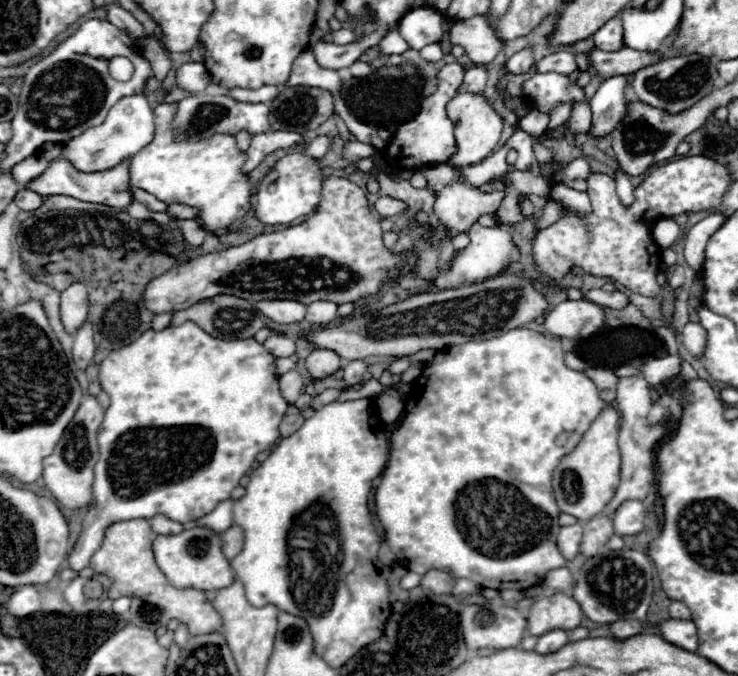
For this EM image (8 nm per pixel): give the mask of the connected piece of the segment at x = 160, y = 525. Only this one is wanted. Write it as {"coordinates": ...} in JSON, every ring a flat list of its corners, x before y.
{"coordinates":[[158,514,158,516,154,516,152,520,150,520,150,524,152,524,152,530,156,532,156,534,176,534,176,532,182,532,182,524,180,522,174,522,174,520,170,520,170,518,166,518,166,516,162,516,162,514]]}

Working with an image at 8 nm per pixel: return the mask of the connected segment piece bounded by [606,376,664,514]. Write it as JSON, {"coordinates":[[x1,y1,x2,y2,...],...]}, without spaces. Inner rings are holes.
{"coordinates":[[632,376,632,378,620,378,618,384,618,396,616,396,616,408,622,414,622,428,620,428,620,454,622,454,622,470,620,470,620,486,606,506,606,514,616,512,616,508,624,500,644,500,654,486,656,474,654,474,654,448,664,436,664,426,648,426,646,416,652,408,652,398,650,398,650,384,642,376]]}

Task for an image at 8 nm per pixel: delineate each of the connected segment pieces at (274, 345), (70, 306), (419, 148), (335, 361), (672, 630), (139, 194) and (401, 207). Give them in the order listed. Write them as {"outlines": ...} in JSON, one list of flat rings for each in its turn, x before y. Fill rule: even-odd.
{"outlines":[[[272,334,272,336,264,342,264,348,268,348,268,352,272,352,272,356,276,356,276,358,290,356,290,354,296,352,294,340,288,338,288,336,278,336,278,334]],[[74,282,62,292,62,304,60,304,60,316,62,324,68,334,76,334,76,328,80,324,86,324,88,316,88,294,86,286,80,282]],[[460,62,446,64,444,68,438,70,438,74,436,74,436,92,432,96,424,98,418,116,414,120,410,120,408,124,402,124,394,132,394,136,388,144,386,154,390,156,390,160,394,160,394,164,398,168,414,170,414,168,422,168,422,166,448,164,450,158,456,154,454,126,452,126,450,118,446,116,446,104,462,88,462,78,464,78,464,68,462,68]],[[316,348,306,358,306,368,312,378,326,378,334,374,340,366,342,366,340,356,334,350,326,350,326,348]],[[670,618,666,622,660,622,660,630,664,634,664,640,668,640,680,648,686,648,690,652,698,650,698,632,696,632,694,622]],[[132,187,131,192,135,200,144,204,149,210,154,212,166,211,169,206,167,203,160,201,155,196,142,189]],[[378,196,374,208,378,210,378,214,380,214,382,218,394,218,394,216,400,216,400,214,404,214,404,212,408,210,406,202,396,200,396,198,392,198,392,196]]]}

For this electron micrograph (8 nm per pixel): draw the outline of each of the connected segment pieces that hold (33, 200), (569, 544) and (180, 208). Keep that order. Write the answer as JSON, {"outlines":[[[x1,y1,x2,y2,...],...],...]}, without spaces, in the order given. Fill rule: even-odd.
{"outlines":[[[24,188,24,190,20,190,20,192,16,194,14,202,16,202,16,206,18,206,20,210,24,210,24,212,34,212,34,210,38,210,38,208,42,206,42,196,38,196,36,192]],[[582,524,560,528,560,532,558,532,558,548,560,548,560,552,564,554,566,560,572,560,578,554,580,538,582,538]],[[172,204,168,208,168,212,176,218,196,218,200,212,196,212,196,208,188,208,186,204]]]}

